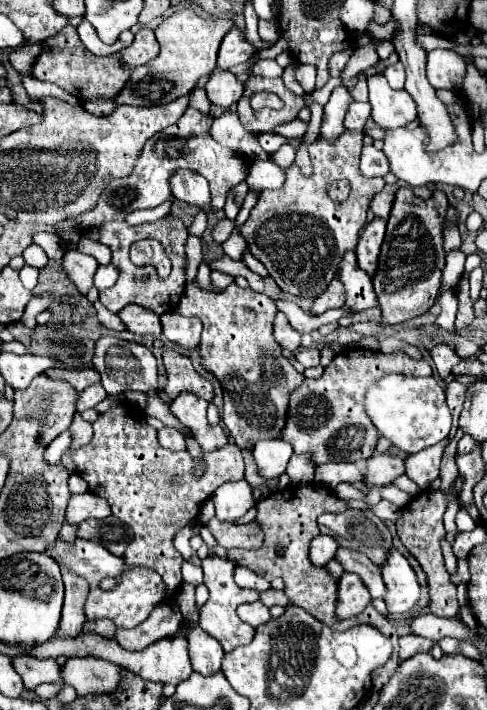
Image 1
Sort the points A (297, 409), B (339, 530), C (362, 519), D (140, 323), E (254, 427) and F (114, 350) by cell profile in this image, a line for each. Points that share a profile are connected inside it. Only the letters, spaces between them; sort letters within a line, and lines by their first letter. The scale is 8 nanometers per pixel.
A
B C
D
E
F

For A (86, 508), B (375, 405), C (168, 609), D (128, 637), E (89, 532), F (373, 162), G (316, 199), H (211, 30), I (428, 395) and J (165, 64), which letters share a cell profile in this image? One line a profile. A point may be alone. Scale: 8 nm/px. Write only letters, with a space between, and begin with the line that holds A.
A
B I
C D
E
F
G
H J

